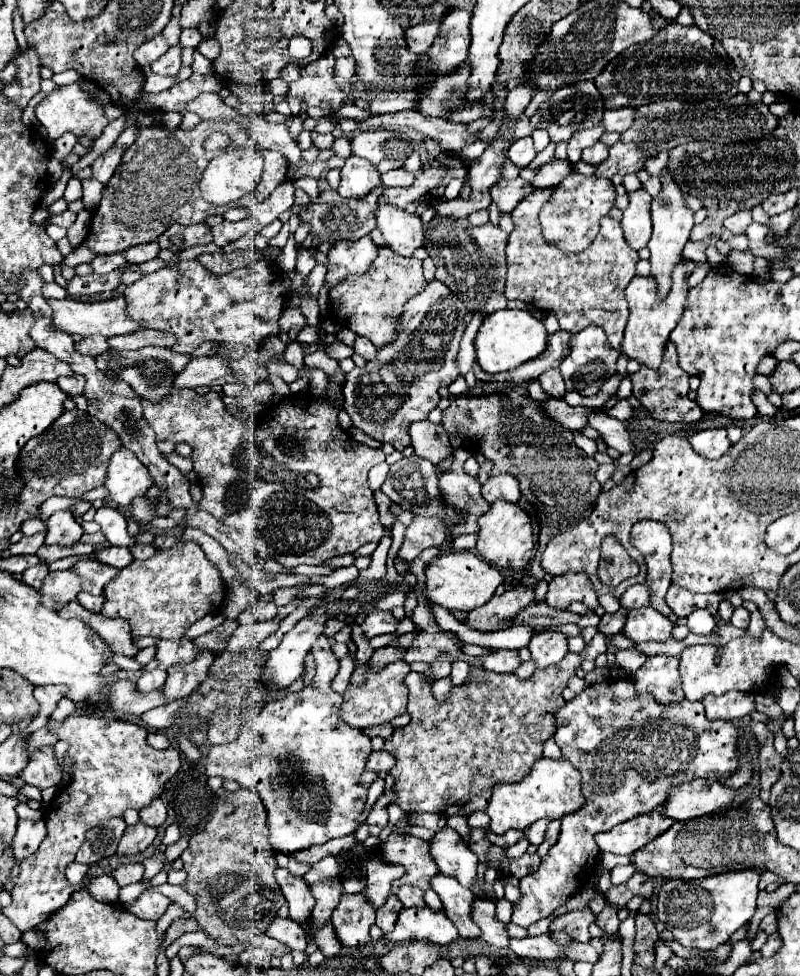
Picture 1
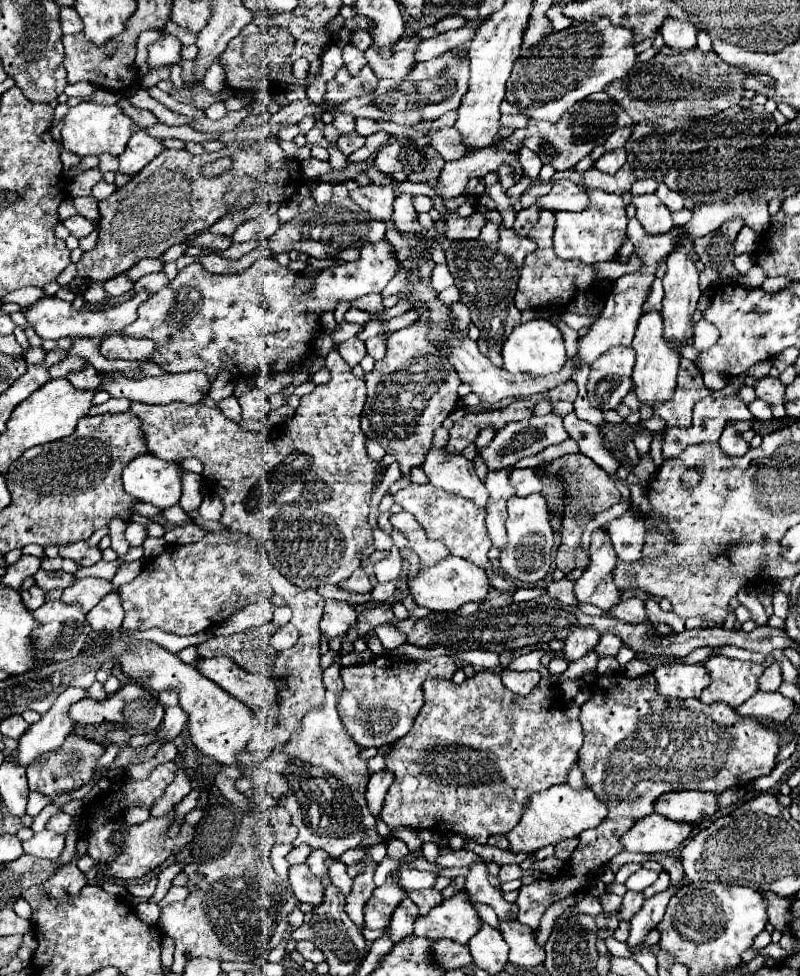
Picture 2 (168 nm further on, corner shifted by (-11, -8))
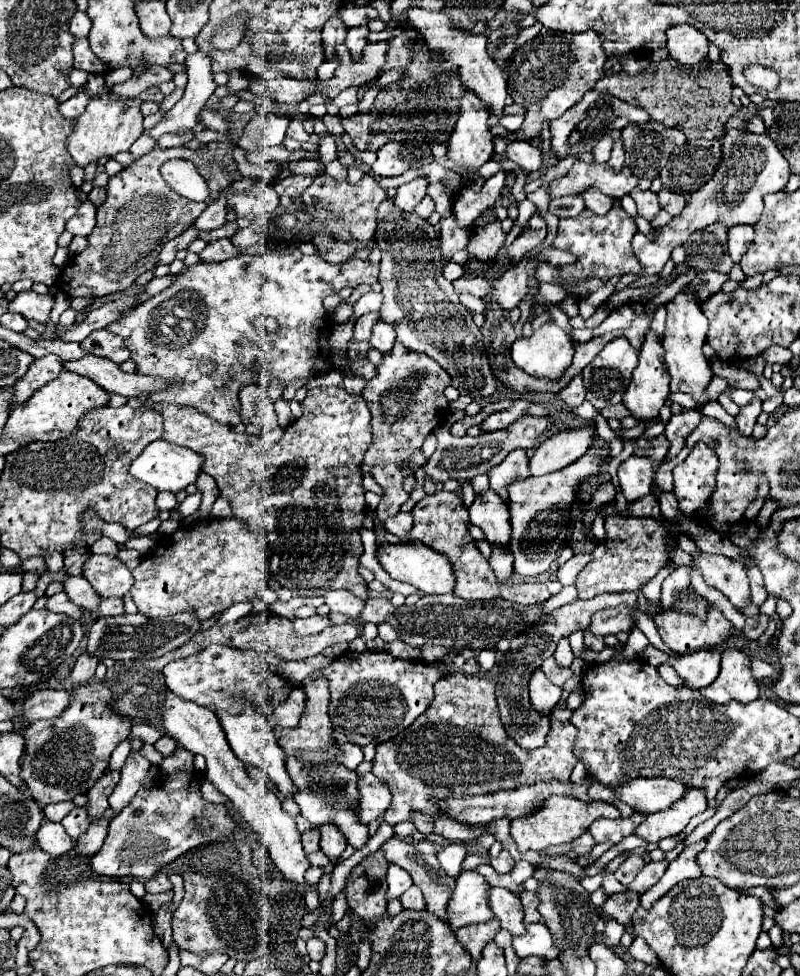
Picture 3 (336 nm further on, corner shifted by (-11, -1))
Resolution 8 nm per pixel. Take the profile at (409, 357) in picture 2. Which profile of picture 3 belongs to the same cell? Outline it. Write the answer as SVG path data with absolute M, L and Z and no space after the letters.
M397 342L393 352L389 356L385 356L383 364L377 368L377 376L373 380L369 380L369 386L361 392L361 396L365 398L365 402L369 406L371 426L373 426L373 442L361 460L361 472L371 474L373 480L385 490L385 496L381 498L381 504L377 506L377 516L381 520L397 514L399 508L409 500L409 494L403 490L403 480L407 476L411 476L411 468L407 464L409 456L413 452L421 450L423 440L433 432L435 426L445 422L445 416L449 412L449 402L447 402L443 390L449 384L451 384L451 376L435 360L431 360L425 354L403 350L403 346Z

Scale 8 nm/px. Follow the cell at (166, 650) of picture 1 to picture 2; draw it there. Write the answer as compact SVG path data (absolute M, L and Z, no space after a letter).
M211 657L211 659L197 659L195 667L199 673L219 687L223 687L231 697L245 703L249 709L265 709L277 703L277 687L273 679L263 675L253 675L237 667L227 657Z

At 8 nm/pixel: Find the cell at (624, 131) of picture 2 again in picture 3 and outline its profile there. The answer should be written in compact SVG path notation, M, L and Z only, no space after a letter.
M605 134L605 136L593 146L593 150L591 150L593 160L595 160L595 162L607 162L607 160L609 160L609 154L611 154L613 142L615 142L615 138L613 138L611 134Z

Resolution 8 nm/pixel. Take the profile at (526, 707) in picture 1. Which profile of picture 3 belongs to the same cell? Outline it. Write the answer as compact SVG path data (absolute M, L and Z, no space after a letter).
M463 672L451 674L449 678L441 678L435 684L435 700L409 728L405 728L405 732L399 734L397 740L401 740L401 742L387 740L387 742L377 744L377 754L375 754L371 772L377 778L381 778L393 794L393 802L385 812L385 820L391 826L395 826L397 822L407 820L413 810L433 814L433 804L429 804L431 798L477 796L477 794L489 794L489 792L497 792L497 790L517 788L521 784L569 780L571 770L577 764L577 758L573 754L577 728L571 722L551 722L551 724L553 724L553 728L549 732L549 740L547 740L545 748L523 750L513 740L509 740L509 736L499 720L499 708L497 708L497 700L495 700L495 680L491 680L483 674L467 676Z

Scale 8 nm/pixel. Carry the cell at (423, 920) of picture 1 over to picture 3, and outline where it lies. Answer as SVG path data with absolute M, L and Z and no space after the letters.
M463 870L457 878L455 892L449 900L449 926L453 930L465 924L493 920L489 908L489 882L475 870Z

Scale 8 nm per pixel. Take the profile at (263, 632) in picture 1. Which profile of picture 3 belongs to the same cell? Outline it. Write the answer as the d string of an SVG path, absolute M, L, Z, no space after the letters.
M315 614L315 616L311 616L311 618L295 618L293 620L293 626L295 626L295 632L299 634L299 636L311 636L311 634L319 634L319 632L323 632L325 628L329 628L329 626L333 626L331 624L331 620L329 620L329 616L319 616L319 614Z

